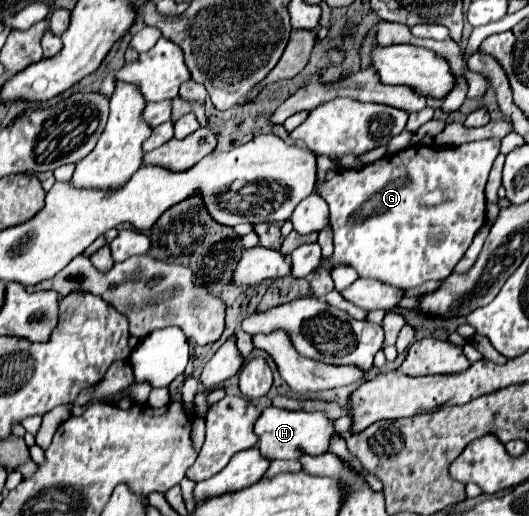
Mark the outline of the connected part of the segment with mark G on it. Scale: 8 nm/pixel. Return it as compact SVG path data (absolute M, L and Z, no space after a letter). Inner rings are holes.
M499 140L467 142L467 144L461 144L457 148L439 148L439 146L433 146L433 148L405 148L405 150L397 152L397 154L389 154L389 156L385 156L385 158L373 162L373 164L361 166L357 170L329 172L325 186L317 186L317 192L329 204L331 226L333 226L333 244L335 244L335 250L333 250L331 258L329 260L323 260L325 270L327 272L333 272L339 266L351 266L351 268L357 270L357 274L361 278L383 280L383 282L387 282L391 286L397 286L397 288L403 288L403 290L421 286L427 280L445 280L453 272L455 264L463 258L463 254L467 252L467 248L471 246L475 232L485 224L485 184L487 184L491 164L497 158L497 154L499 154ZM373 220L377 220L377 228L369 228L373 224Z

